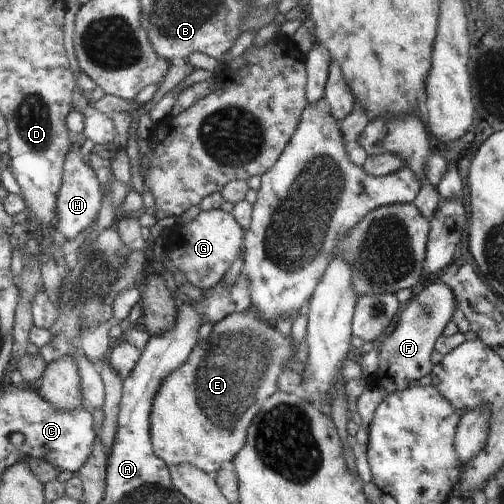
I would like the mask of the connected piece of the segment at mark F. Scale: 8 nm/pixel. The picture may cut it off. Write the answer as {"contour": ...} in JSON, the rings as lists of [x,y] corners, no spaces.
{"contour":[[[433,283],[407,301],[408,306],[398,317],[396,328],[388,336],[378,353],[378,368],[372,376],[365,376],[364,380],[370,388],[378,388],[384,397],[396,391],[410,388],[416,380],[427,381],[432,371],[430,354],[434,352],[435,344],[457,307],[453,290],[444,283]]]}

